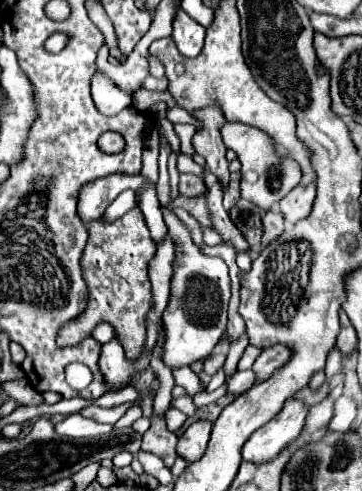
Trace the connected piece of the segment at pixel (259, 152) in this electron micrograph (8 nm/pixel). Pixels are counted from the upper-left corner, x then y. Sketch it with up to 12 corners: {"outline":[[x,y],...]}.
{"outline":[[243,123],[221,127],[241,161],[241,197],[261,211],[301,181],[273,139]]}

